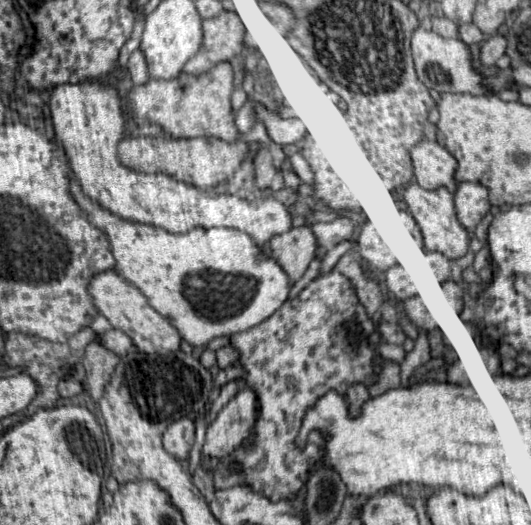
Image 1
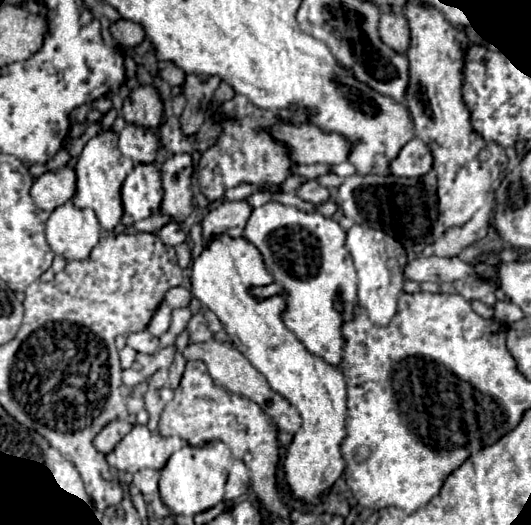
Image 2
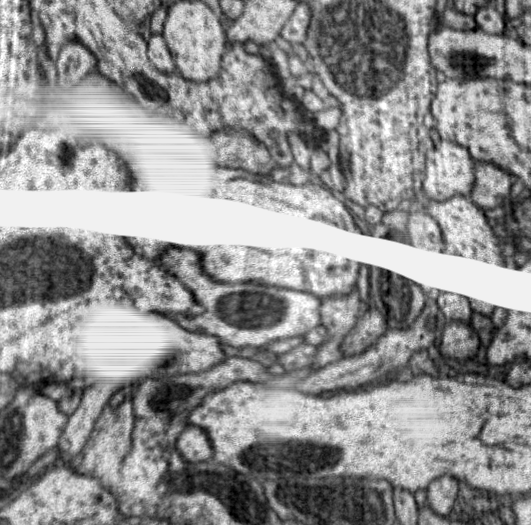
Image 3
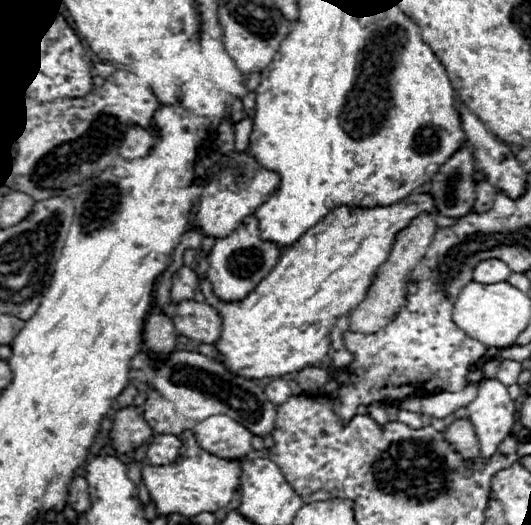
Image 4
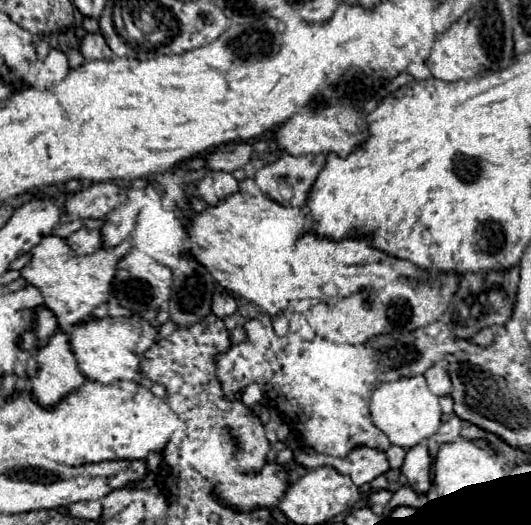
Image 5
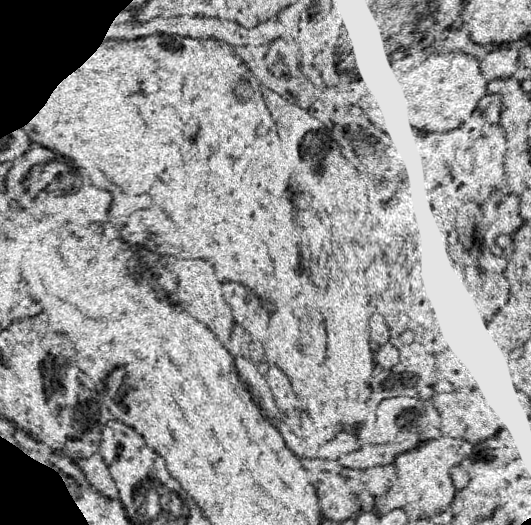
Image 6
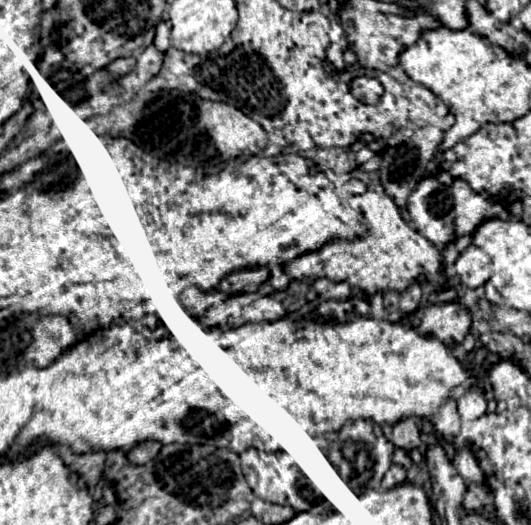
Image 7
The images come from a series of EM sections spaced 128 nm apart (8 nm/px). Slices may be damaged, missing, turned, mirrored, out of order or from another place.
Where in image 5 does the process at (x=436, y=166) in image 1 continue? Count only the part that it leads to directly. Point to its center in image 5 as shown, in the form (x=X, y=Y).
(x=105, y=344)

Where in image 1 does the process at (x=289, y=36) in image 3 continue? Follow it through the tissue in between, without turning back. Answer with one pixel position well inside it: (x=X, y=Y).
(x=278, y=16)

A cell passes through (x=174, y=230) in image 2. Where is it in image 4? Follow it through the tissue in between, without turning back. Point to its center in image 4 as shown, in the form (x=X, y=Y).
(x=277, y=392)

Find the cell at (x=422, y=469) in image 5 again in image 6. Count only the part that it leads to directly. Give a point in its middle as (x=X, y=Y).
(x=504, y=62)

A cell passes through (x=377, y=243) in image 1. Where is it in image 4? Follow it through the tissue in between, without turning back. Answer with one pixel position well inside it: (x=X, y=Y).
(x=229, y=440)

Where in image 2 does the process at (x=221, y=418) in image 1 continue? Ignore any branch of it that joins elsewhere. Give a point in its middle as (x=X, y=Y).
(x=306, y=145)

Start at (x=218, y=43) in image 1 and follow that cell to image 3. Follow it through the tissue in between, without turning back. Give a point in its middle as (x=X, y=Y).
(x=265, y=14)

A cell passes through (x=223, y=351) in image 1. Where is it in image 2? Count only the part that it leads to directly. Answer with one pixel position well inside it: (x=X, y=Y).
(x=310, y=190)

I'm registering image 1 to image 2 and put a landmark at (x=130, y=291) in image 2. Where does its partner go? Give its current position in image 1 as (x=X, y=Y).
(x=367, y=147)

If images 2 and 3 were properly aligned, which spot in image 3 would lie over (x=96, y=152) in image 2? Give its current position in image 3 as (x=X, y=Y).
(x=475, y=243)

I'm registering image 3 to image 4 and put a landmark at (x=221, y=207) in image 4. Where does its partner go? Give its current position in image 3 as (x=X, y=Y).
(x=200, y=354)

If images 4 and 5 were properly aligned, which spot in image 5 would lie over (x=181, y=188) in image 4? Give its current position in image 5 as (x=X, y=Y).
(x=310, y=87)

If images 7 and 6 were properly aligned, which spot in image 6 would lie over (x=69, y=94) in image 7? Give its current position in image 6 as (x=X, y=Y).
(x=271, y=51)

